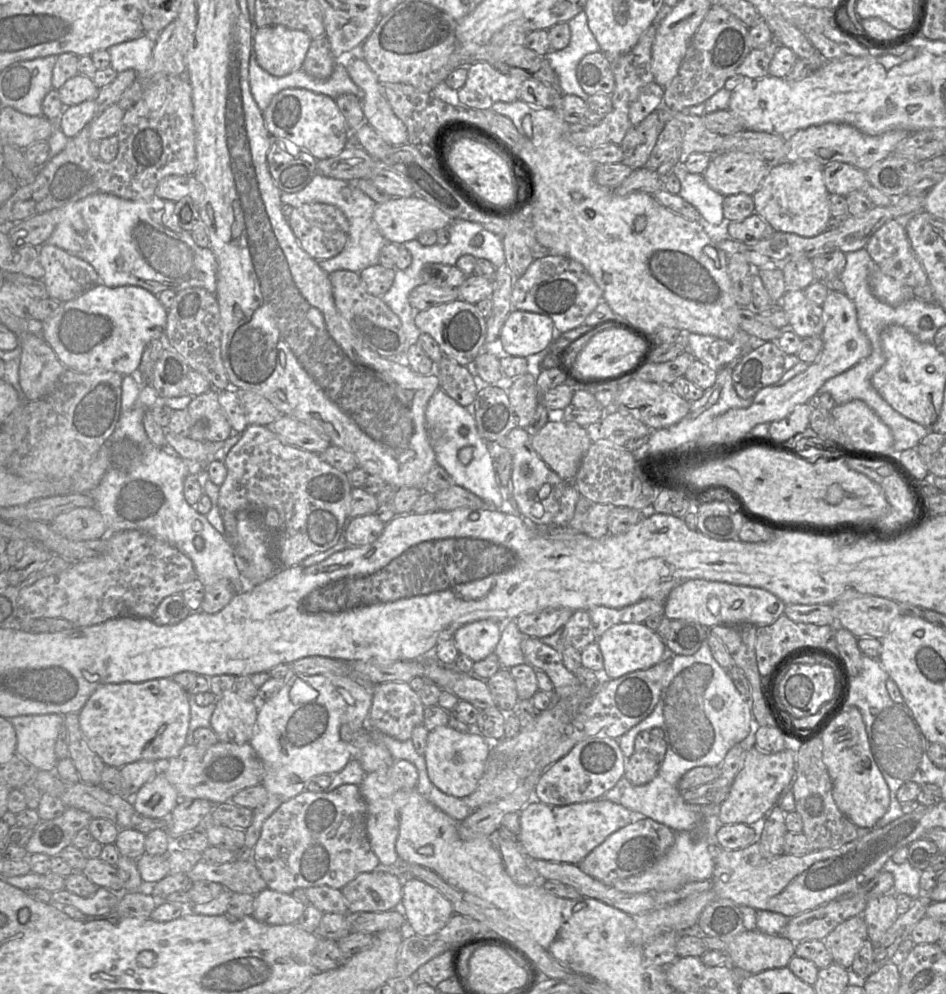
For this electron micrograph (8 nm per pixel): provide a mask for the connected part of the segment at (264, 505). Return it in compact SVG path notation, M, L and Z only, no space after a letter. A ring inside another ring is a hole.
M248 425L247 428L241 433L239 441L227 454L224 465L226 467L227 474L225 480L219 487L218 508L225 528L224 536L234 549L237 536L237 514L241 511L261 513L268 508L275 509L279 514L277 531L274 532L274 549L284 568L299 566L300 563L307 557L324 552L338 542L342 526L348 516L352 488L347 480L346 474L322 461L317 453L284 444L267 426Z

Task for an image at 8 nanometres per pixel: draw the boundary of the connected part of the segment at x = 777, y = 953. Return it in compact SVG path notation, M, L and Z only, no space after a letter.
M744 930L729 941L718 938L701 936L707 951L725 951L730 958L730 965L736 971L744 971L753 975L765 970L786 967L795 955L796 943L783 935L769 935L759 930Z

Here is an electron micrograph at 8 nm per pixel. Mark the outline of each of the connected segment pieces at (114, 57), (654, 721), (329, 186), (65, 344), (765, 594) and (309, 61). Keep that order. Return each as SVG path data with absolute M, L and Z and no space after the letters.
M144 34L110 47L110 67L117 73L129 69L143 73L148 68L155 43L155 36Z
M707 639L693 655L678 655L668 649L667 653L670 656L669 665L662 677L661 694L657 705L649 716L617 739L624 757L628 759L635 752L634 742L640 732L660 728L664 732L664 740L667 744L664 760L659 766L657 775L649 783L636 786L623 776L600 799L620 804L631 812L641 813L646 818L661 823L675 832L696 832L703 835L703 839L710 846L710 849L716 848L719 846L716 834L722 825L718 817L719 806L701 806L685 802L682 792L678 789L678 782L686 772L693 768L720 767L728 751L750 734L751 719L753 718L751 700L742 696L728 671L714 659Z
M316 173L302 190L295 193L282 193L281 201L284 205L291 207L299 207L309 203L329 204L336 206L345 215L349 230L344 248L336 256L318 261L320 267L328 274L338 270L349 270L359 273L363 269L379 263L379 252L388 241L380 233L373 218L376 203L357 188L354 182L329 178Z
M98 283L77 298L61 303L58 309L43 321L41 336L66 369L79 373L103 369L128 376L138 370L146 345L165 334L167 312L157 296L144 288L107 287Z
M704 579L688 580L675 587L665 601L664 616L687 619L707 628L717 625L752 624L767 626L784 614L786 603L770 591Z
M323 35L312 39L302 69L312 77L326 79L330 77L334 67L335 58L331 53L328 38Z

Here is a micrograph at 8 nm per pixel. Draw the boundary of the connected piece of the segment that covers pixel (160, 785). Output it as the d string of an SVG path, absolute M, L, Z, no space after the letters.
M160 772L143 785L131 801L137 814L154 819L167 819L180 799L176 789Z

